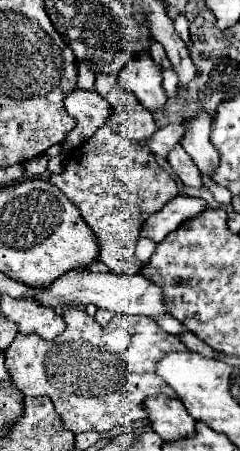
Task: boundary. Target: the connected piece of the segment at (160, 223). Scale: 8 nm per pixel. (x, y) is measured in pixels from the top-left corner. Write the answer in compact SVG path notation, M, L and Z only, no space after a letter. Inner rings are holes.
M177 195L159 213L153 213L141 229L141 237L149 237L157 243L161 243L171 231L175 231L181 223L187 219L193 219L201 215L207 209L207 203L199 197L187 197L187 195Z

